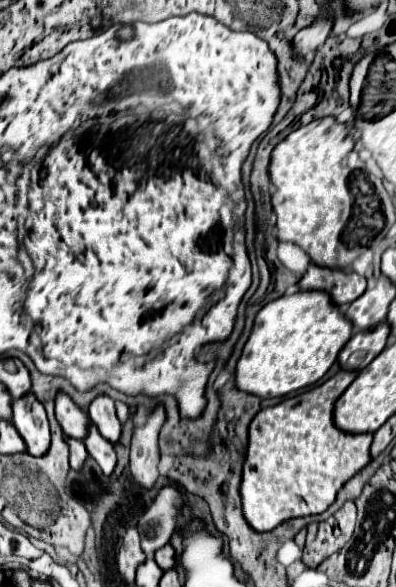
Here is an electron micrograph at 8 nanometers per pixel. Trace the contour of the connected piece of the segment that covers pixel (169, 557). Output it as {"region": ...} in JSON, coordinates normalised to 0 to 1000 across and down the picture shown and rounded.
{"region":[[[429,927],[404,934],[394,940],[394,957],[399,957],[399,964],[409,971],[439,971],[444,968],[444,940],[439,940],[439,934]]]}

